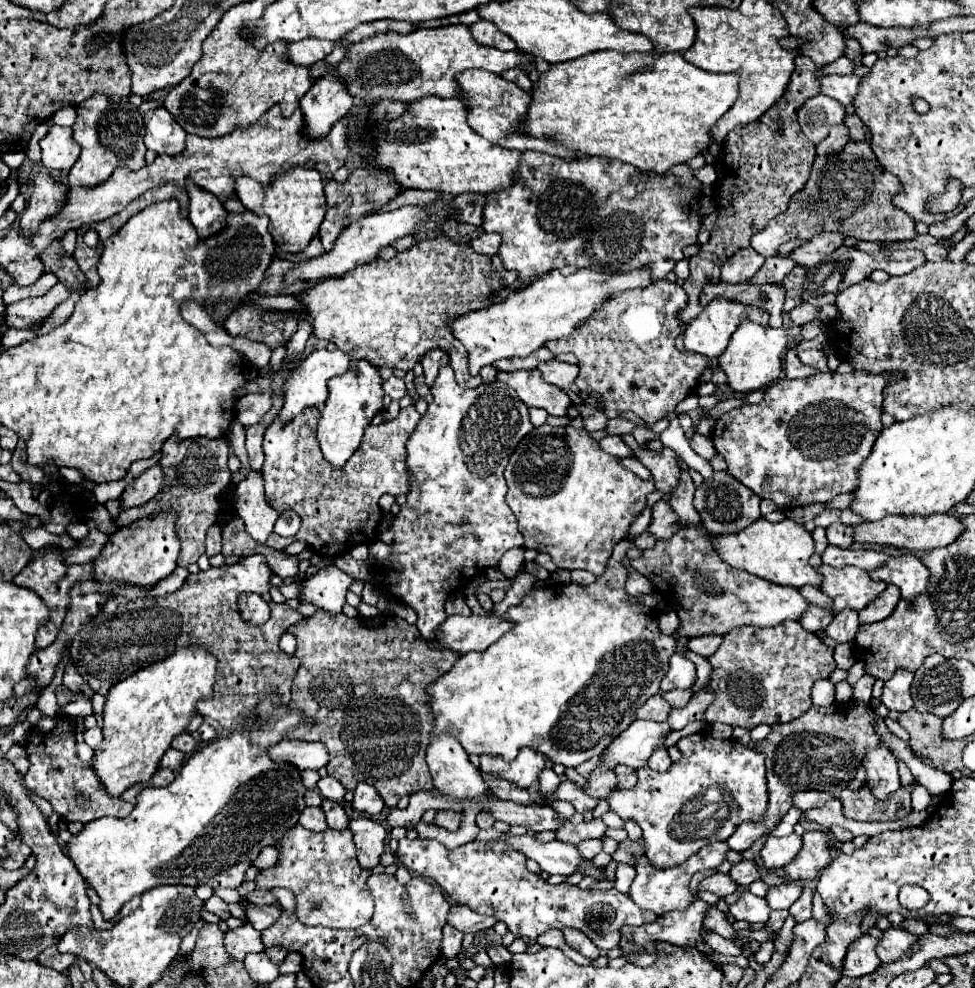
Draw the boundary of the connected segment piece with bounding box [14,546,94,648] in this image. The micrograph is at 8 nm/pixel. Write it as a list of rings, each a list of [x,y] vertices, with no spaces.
[[[44,546],[40,550],[32,552],[30,562],[14,578],[14,582],[18,582],[18,586],[26,586],[26,588],[32,588],[34,592],[38,592],[42,596],[42,600],[46,600],[46,606],[52,612],[50,614],[50,624],[46,624],[46,628],[42,628],[42,632],[38,632],[36,648],[46,648],[56,640],[56,636],[60,632],[60,626],[66,618],[68,606],[70,606],[72,586],[80,584],[80,582],[88,582],[88,580],[94,580],[94,568],[90,564],[66,564],[64,562],[64,552],[62,552],[60,546]]]

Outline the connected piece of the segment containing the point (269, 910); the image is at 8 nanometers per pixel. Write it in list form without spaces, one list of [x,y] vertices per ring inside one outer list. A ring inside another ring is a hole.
[[[246,904],[246,918],[260,932],[270,928],[274,922],[278,922],[282,912],[284,910],[282,910],[280,904],[270,904],[270,906],[250,906],[250,904]]]

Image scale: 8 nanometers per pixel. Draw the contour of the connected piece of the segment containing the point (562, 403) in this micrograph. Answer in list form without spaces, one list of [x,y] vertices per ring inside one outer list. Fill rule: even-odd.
[[[518,370],[518,372],[498,372],[498,380],[506,382],[518,392],[518,398],[526,406],[544,408],[552,416],[564,416],[570,406],[570,398],[560,388],[544,382],[540,370]]]

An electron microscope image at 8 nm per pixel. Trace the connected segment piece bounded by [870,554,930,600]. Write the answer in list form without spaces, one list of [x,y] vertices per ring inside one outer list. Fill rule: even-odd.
[[[902,554],[890,558],[882,568],[870,572],[870,578],[880,578],[886,584],[898,586],[904,600],[916,600],[920,594],[924,594],[930,572],[914,554]]]

